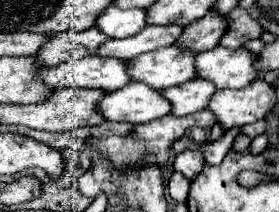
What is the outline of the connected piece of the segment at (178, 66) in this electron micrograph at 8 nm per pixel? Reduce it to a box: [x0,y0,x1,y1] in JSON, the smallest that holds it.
[127,46,195,88]

